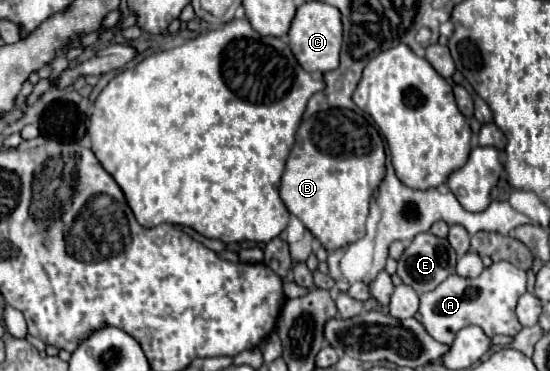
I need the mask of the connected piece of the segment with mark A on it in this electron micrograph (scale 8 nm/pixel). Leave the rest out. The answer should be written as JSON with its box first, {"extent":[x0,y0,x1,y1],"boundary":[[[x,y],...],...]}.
{"extent":[416,261,526,345],"boundary":[[[498,261],[486,267],[476,279],[450,275],[434,291],[420,295],[420,309],[416,319],[424,325],[430,337],[450,345],[456,331],[468,325],[478,325],[488,337],[510,335],[514,337],[522,325],[516,319],[516,301],[526,293],[526,273],[508,261]]]}

